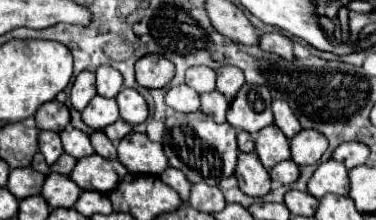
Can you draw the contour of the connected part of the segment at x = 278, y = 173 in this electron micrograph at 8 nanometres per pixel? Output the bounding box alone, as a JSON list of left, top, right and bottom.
[269,160,299,184]

